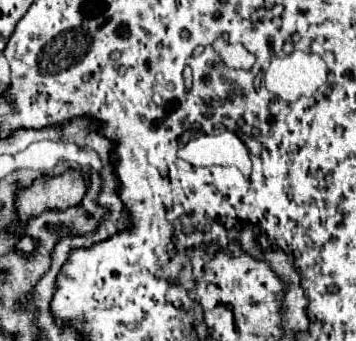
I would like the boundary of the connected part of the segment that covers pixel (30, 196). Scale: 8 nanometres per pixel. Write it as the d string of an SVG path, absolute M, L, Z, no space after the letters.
M67 171L61 177L41 177L29 189L17 193L17 211L21 219L29 219L49 207L67 209L83 199L87 185L77 171Z

